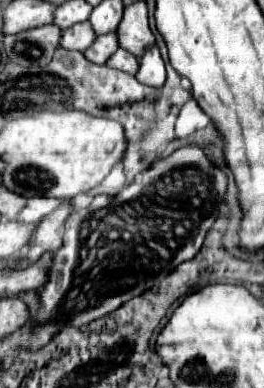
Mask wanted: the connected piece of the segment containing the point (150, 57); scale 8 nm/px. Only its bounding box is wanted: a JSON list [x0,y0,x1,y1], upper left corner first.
[135,45,165,87]

